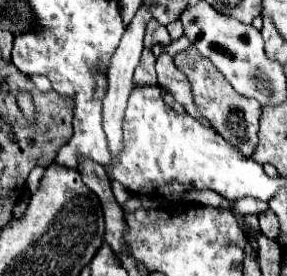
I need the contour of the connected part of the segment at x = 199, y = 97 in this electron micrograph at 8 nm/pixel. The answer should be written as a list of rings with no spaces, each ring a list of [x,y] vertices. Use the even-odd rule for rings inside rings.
[[[189,47],[181,53],[177,53],[175,57],[177,67],[187,75],[191,89],[193,89],[193,99],[195,105],[199,107],[201,115],[205,115],[211,123],[213,129],[227,141],[235,143],[237,147],[241,147],[241,151],[251,157],[253,147],[257,145],[257,129],[259,129],[259,115],[261,115],[261,105],[257,103],[257,99],[249,99],[239,95],[227,81],[225,77],[213,67],[213,63],[209,63],[209,59],[201,57],[199,51],[195,47]]]

